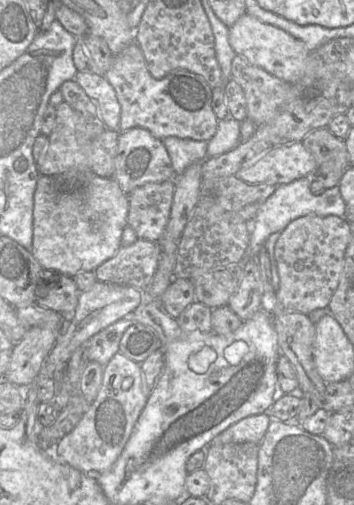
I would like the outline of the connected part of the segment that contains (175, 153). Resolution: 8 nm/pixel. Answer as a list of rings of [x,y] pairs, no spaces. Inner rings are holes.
[[[174,136],[166,137],[161,141],[167,150],[176,176],[181,175],[190,165],[201,163],[207,158],[205,141]]]

